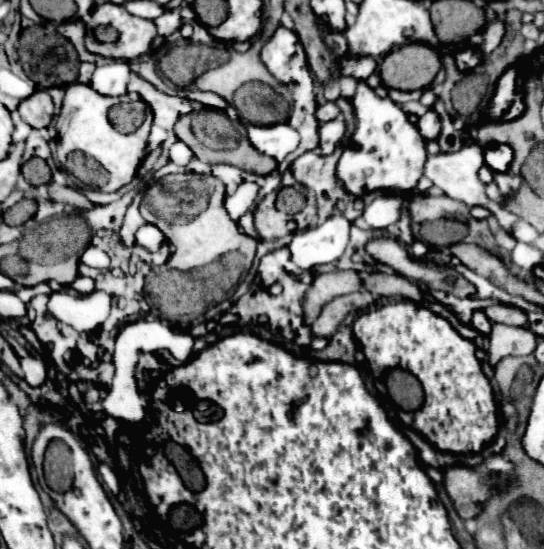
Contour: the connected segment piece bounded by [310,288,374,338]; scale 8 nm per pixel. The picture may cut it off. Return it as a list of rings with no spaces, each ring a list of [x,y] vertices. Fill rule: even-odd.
[[[358,290],[346,296],[336,296],[334,300],[330,300],[328,304],[324,304],[320,316],[314,320],[314,324],[310,326],[312,336],[322,336],[322,338],[330,338],[338,324],[346,318],[346,314],[354,312],[354,310],[362,310],[368,308],[370,304],[374,304],[374,296],[368,290]]]

